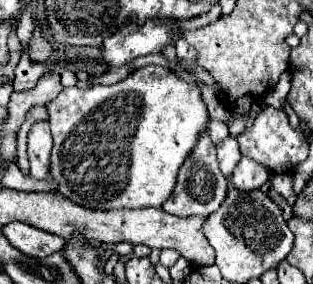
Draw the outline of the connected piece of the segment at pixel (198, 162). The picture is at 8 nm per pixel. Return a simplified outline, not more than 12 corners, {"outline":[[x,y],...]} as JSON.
{"outline":[[203,133],[163,211],[207,217],[227,195],[215,145]]}

